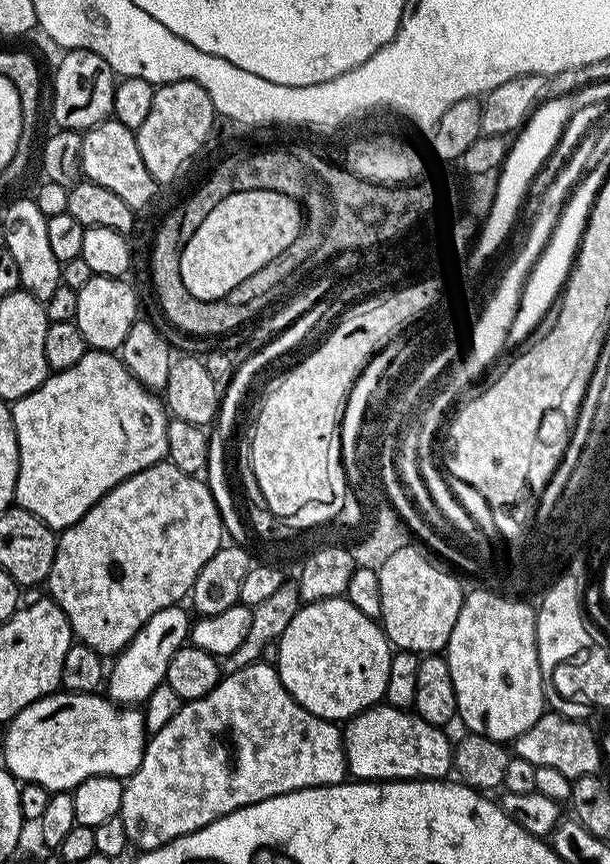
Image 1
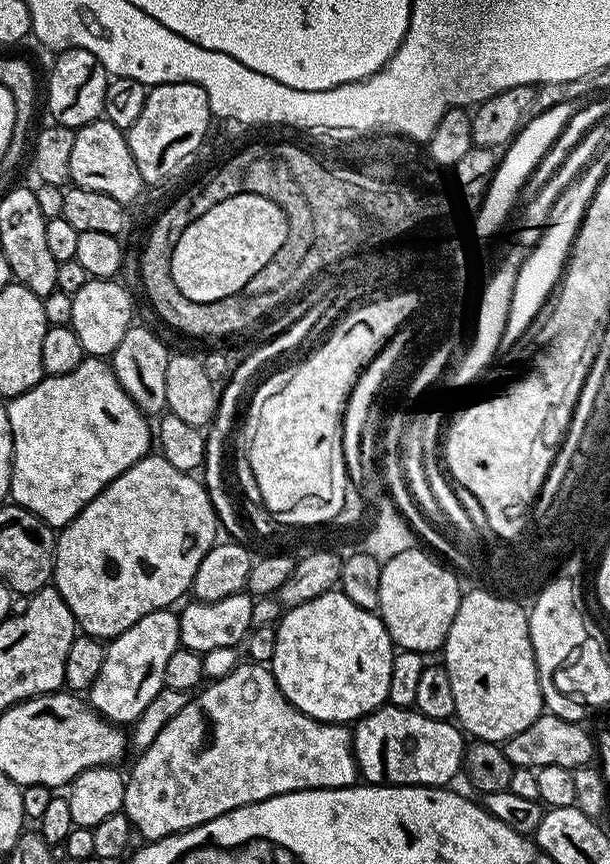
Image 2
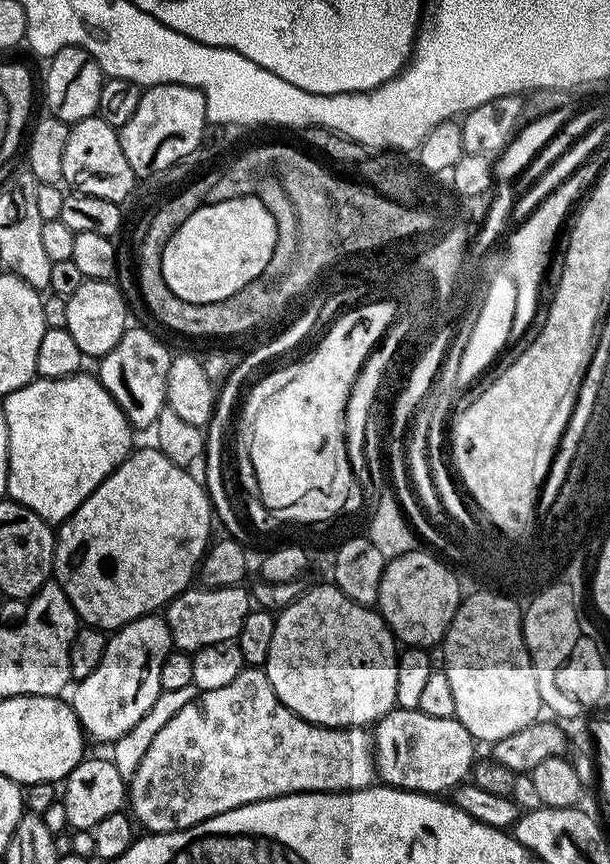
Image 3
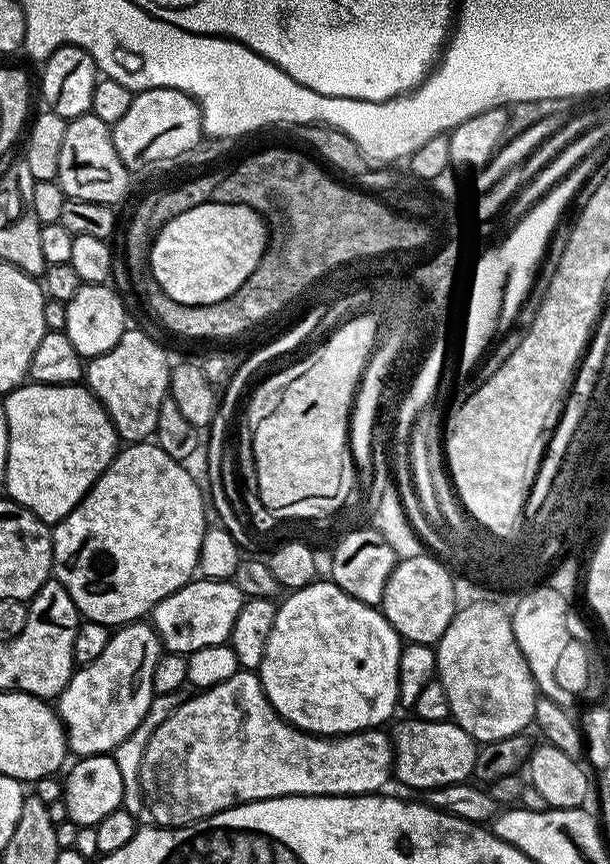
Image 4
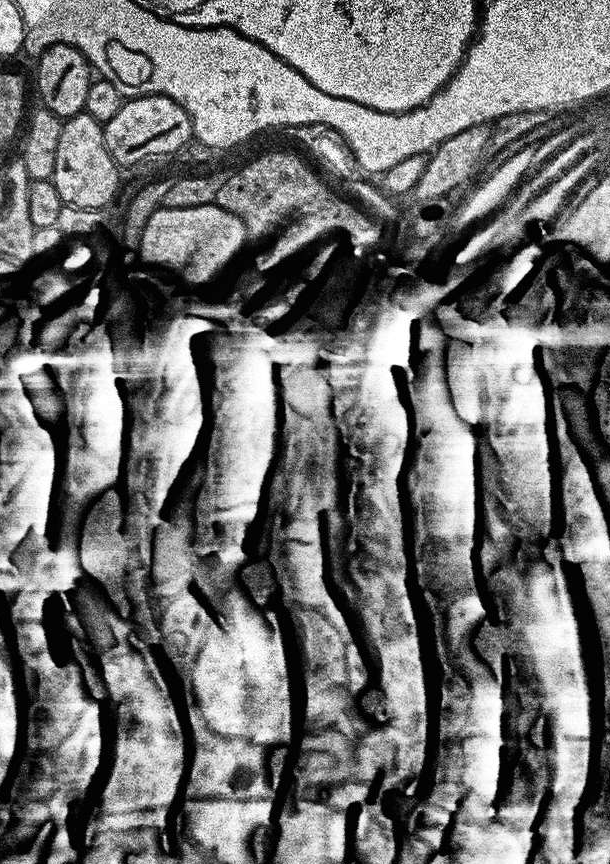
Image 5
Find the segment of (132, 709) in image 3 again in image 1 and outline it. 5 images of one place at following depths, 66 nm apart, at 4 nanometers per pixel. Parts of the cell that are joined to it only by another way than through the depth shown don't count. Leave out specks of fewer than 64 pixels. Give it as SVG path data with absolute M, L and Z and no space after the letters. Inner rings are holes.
M172 604L158 610L158 614L154 614L154 618L150 618L150 622L146 622L146 626L142 626L142 630L138 630L138 634L134 634L131 642L111 661L106 676L107 699L121 706L140 706L159 684L164 683L170 658L174 658L178 649L184 647L190 632L189 613L184 613L182 609L180 604Z

